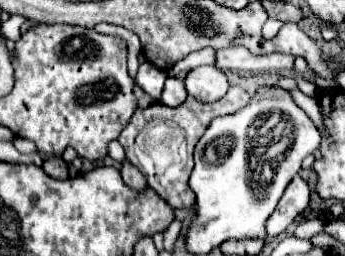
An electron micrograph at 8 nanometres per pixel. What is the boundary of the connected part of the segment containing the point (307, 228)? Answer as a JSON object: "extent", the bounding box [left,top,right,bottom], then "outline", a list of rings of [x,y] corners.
{"extent":[295,218,325,238],"outline":[[[311,218],[311,220],[305,220],[297,226],[295,230],[295,236],[297,238],[313,238],[315,234],[319,234],[321,230],[325,228],[325,222],[321,218]]]}

